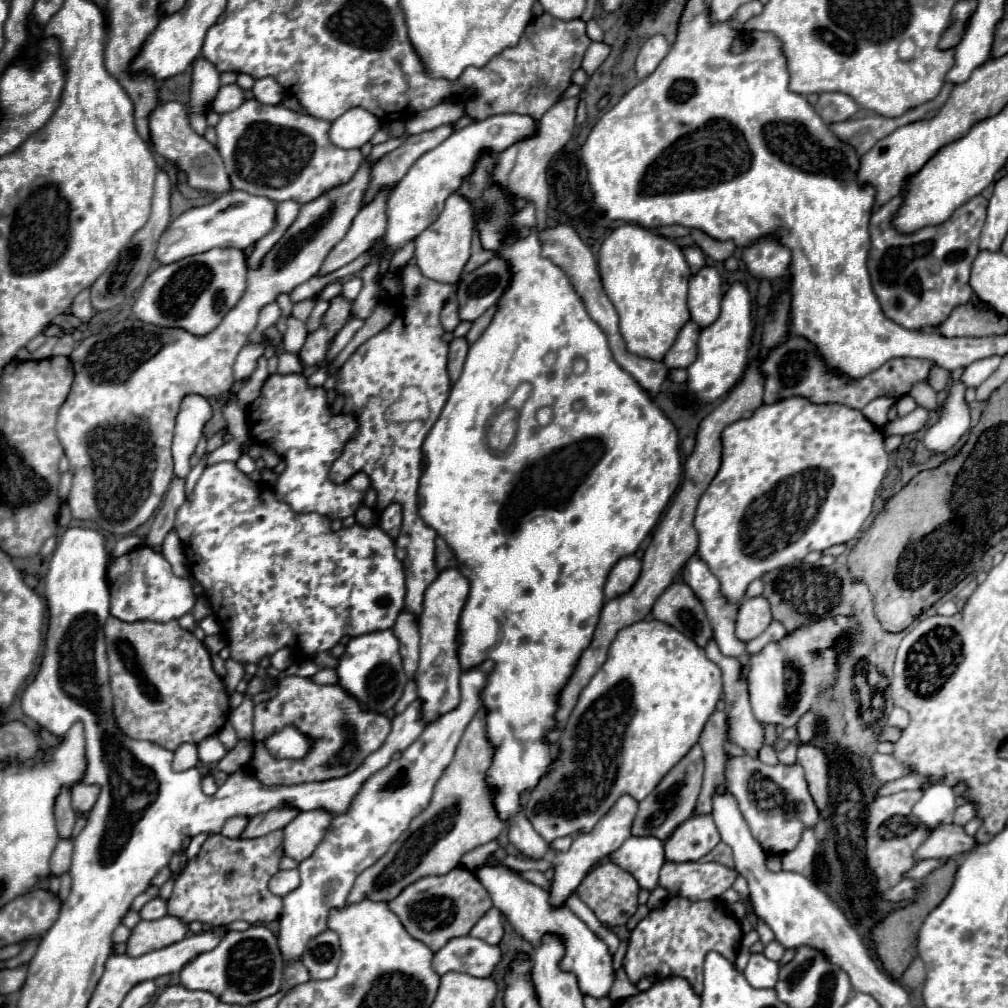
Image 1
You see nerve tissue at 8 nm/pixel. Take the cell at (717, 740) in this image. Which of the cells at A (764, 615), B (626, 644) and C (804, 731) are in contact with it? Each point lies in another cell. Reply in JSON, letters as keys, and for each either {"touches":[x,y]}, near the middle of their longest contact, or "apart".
{"A":"apart","B":{"touches":[704,725]},"C":"apart"}

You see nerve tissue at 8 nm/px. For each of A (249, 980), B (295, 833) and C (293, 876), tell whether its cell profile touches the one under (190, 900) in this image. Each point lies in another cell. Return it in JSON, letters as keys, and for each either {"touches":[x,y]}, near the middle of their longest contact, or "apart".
{"A":{"touches":[259,924]},"B":{"touches":[282,843]},"C":{"touches":[268,886]}}

